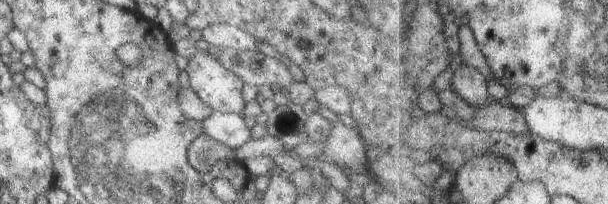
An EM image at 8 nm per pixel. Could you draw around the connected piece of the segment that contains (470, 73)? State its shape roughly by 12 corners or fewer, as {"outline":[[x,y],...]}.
{"outline":[[476,67],[453,71],[450,89],[469,107],[491,101],[489,79]]}

